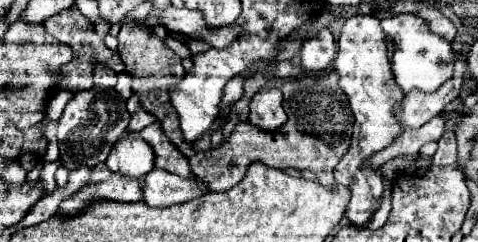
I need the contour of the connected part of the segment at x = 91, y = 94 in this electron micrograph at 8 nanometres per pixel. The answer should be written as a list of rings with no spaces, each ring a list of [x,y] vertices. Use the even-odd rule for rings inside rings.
[[[99,88],[81,90],[75,92],[73,100],[63,110],[63,116],[59,120],[57,128],[57,140],[59,140],[59,152],[61,152],[61,164],[65,164],[69,170],[77,168],[79,164],[97,166],[107,160],[111,146],[127,132],[127,124],[131,114],[127,112],[127,102],[121,100],[117,92],[103,92]]]

